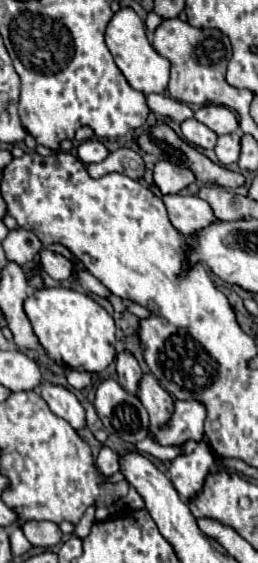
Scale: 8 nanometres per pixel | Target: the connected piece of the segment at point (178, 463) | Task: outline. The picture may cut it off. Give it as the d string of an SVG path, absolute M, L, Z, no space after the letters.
M199 442L199 446L191 454L181 454L171 460L169 478L181 498L189 500L201 492L201 486L205 484L213 462L215 456L209 450L207 442Z

